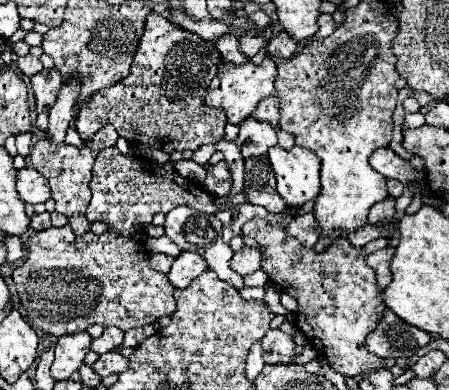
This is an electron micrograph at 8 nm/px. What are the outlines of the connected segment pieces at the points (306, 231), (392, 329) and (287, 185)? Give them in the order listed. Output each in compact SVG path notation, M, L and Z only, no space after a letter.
M305 213L305 215L297 215L289 227L287 233L297 237L305 247L313 247L319 239L319 225L315 223L315 213Z
M387 311L377 329L367 335L367 347L379 357L409 359L431 341L431 335L405 323L393 311Z
M275 145L269 149L269 161L277 177L277 193L289 207L301 207L319 197L321 161L311 149L293 147L285 151Z

